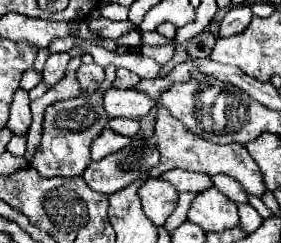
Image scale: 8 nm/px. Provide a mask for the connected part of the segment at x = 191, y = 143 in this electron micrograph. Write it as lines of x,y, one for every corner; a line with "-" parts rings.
159,107
157,111
157,121
155,121
155,141
161,153
161,161
159,167
153,167
151,171
147,171
147,175
143,175
143,179
147,177
159,177
163,171
169,169
187,169
187,171
197,171
197,173
207,173
207,175
217,175
217,173
227,173
231,177
235,177
245,191
261,197
265,193
265,183
261,177
261,171
257,167
257,163
253,161
253,157
247,153
247,149
239,143
231,143
231,145
217,145
217,143
209,143
205,139
201,139
199,135
187,131
183,127
183,123
179,123
177,119
171,119
169,111
165,107

